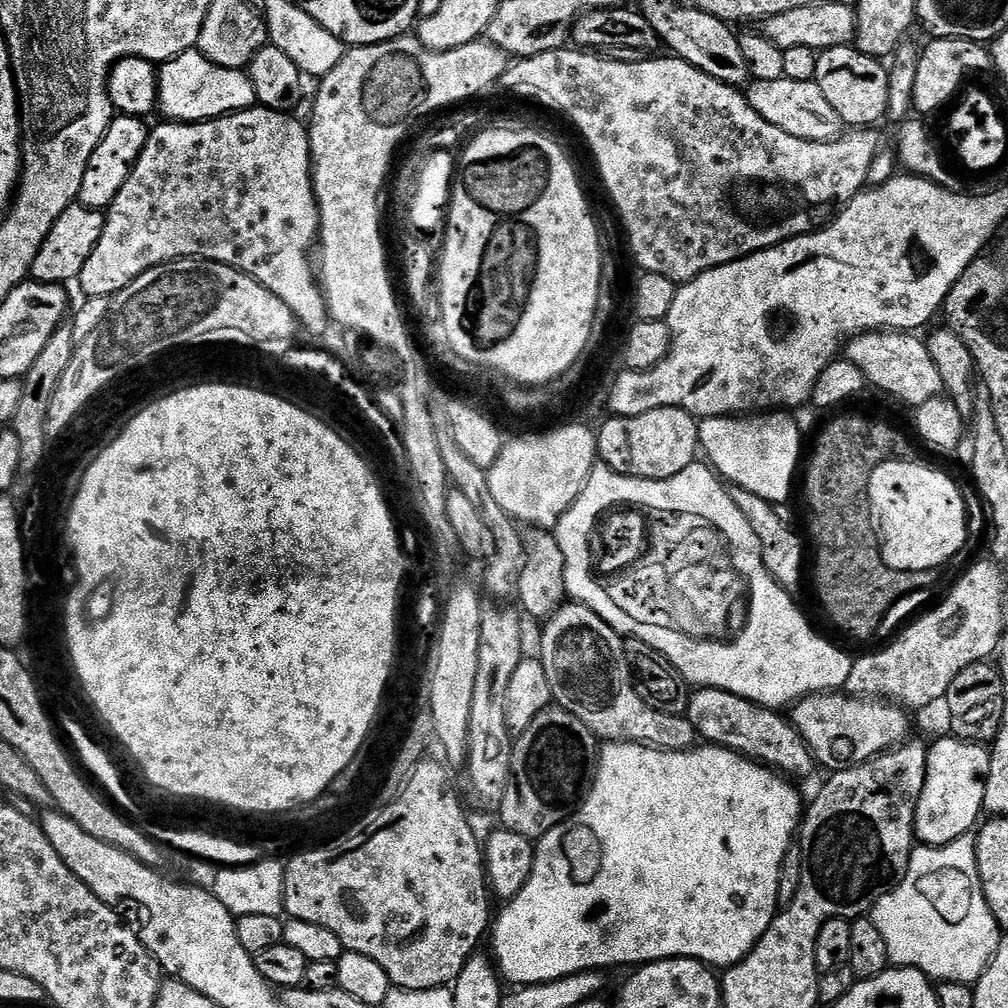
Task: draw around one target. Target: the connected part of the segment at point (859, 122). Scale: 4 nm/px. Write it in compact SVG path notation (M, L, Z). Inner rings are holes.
M854 46L843 48L827 48L816 57L816 85L826 94L826 102L834 106L845 125L848 126L876 126L880 119L888 116L888 69L875 56L867 56L859 52Z

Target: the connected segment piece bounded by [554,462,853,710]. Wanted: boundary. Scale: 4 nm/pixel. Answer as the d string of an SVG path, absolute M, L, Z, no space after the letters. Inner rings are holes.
M694 462L690 466L686 466L686 470L682 470L682 474L674 474L674 478L666 478L665 480L647 480L646 478L638 478L637 476L623 476L610 467L597 466L593 468L592 472L589 474L588 481L585 482L584 489L580 491L578 498L562 514L562 518L555 526L554 535L558 542L558 550L562 550L562 558L564 559L565 593L567 593L573 601L585 604L590 610L594 610L594 614L601 616L616 632L623 633L625 631L623 618L628 622L630 627L641 628L640 631L635 632L635 639L646 642L646 646L650 646L654 650L662 652L664 657L680 671L681 676L684 677L689 685L702 688L721 688L730 694L738 694L742 698L754 701L755 704L763 704L764 707L773 710L787 709L789 706L795 704L796 701L803 700L805 696L828 694L833 690L843 689L845 685L847 685L848 679L850 678L850 670L852 669L853 657L851 655L847 656L842 649L835 648L826 637L819 636L816 632L812 633L811 622L804 620L803 610L792 601L795 600L793 593L787 592L782 586L778 586L778 582L774 582L772 577L769 577L766 566L762 562L758 534L748 531L746 518L740 513L738 506L734 506L734 498L730 498L725 481L721 479L707 463ZM624 512L640 514L640 520L642 520L642 544L640 544L640 550L638 550L638 554L636 554L632 560L628 560L626 564L620 564L620 566L612 568L612 570L602 570L602 568L606 568L606 564L602 564L600 570L598 570L598 564L604 562L602 558L604 558L606 552L598 552L598 546L596 546L596 544L587 544L588 529L591 529L592 524L594 524L594 530L596 530L596 524L602 524L602 518L606 518L606 524L610 524L610 530L612 530L612 524L616 524L614 528L618 528L618 516L624 514ZM718 568L742 570L749 579L749 624L748 628L741 630L741 638L734 643L734 646L722 646L721 644L709 643L705 639L696 639L695 636L688 636L682 633L682 622L686 622L686 620L694 622L696 626L702 626L702 616L704 616L704 608L702 608L702 606L728 606L728 604L726 604L726 602L728 602L728 594L724 594L724 592L714 592L714 590L716 590L714 582L718 584L718 578L724 576L724 572L718 572Z

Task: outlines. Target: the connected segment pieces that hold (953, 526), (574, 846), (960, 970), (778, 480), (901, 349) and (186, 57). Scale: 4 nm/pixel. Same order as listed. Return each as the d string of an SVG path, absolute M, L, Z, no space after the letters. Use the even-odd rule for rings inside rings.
M915 459L887 460L874 470L868 483L866 499L874 513L874 524L878 529L880 557L884 564L899 572L930 572L940 570L947 560L960 552L968 536L968 516L964 513L964 500L956 484L944 472L928 464L915 464Z
M608 742L599 749L598 763L596 766L596 774L592 778L592 789L588 791L584 797L584 803L573 812L572 817L565 824L554 826L554 830L550 830L544 836L541 836L536 844L536 857L534 858L534 870L530 874L530 878L526 882L526 886L522 886L522 890L514 899L507 901L503 905L504 908L499 909L498 915L495 917L494 923L490 928L490 940L492 936L491 955L494 957L494 963L498 972L505 981L508 980L512 986L527 986L530 984L545 984L546 982L554 982L563 976L570 974L578 974L579 972L600 972L604 968L620 968L623 964L632 964L631 966L643 966L645 964L653 964L656 960L673 960L675 956L685 956L691 960L701 960L702 963L711 966L716 970L727 970L733 964L742 962L742 958L746 958L754 950L756 943L762 938L762 934L766 934L766 930L770 926L770 922L778 914L778 874L782 862L786 858L786 854L793 847L794 841L798 836L798 829L802 823L802 817L806 811L805 801L800 801L800 796L796 793L796 788L791 779L785 778L781 773L765 768L763 764L758 764L754 760L749 760L747 756L739 756L736 752L731 752L729 748L718 748L715 746L693 746L684 749L683 752L670 752L655 746L647 744L626 744L623 742Z
M975 835L937 848L913 847L906 878L872 905L870 918L886 942L893 965L917 968L933 982L975 985L998 950L1002 935L982 894Z
M733 414L731 416L709 416L699 421L700 448L708 457L707 463L729 485L750 490L758 498L773 506L780 503L792 492L792 479L796 476L796 463L800 460L800 428L788 414Z
M895 330L864 332L849 339L846 345L846 359L858 366L858 370L862 370L865 381L871 387L873 384L874 387L905 400L909 406L915 406L941 395L944 387L938 374L938 366L934 366L934 358L930 358L927 343L916 336L919 335Z
M193 50L176 56L173 60L165 60L159 65L160 98L159 111L165 112L167 119L172 122L195 122L197 120L216 120L220 116L228 116L232 112L245 112L256 104L254 86L250 82L247 71L227 69L226 66L216 65L200 51Z

